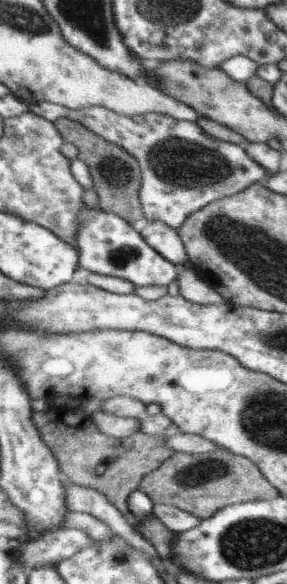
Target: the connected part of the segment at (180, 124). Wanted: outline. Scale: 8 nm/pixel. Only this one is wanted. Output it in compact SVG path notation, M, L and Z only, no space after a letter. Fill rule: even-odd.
M48 102L32 103L31 110L50 122L68 118L130 153L140 167L139 199L146 220L162 222L175 230L187 222L192 212L214 200L236 195L268 176L261 165L248 157L243 145L210 137L196 122L162 113L128 117L105 107L69 110Z

